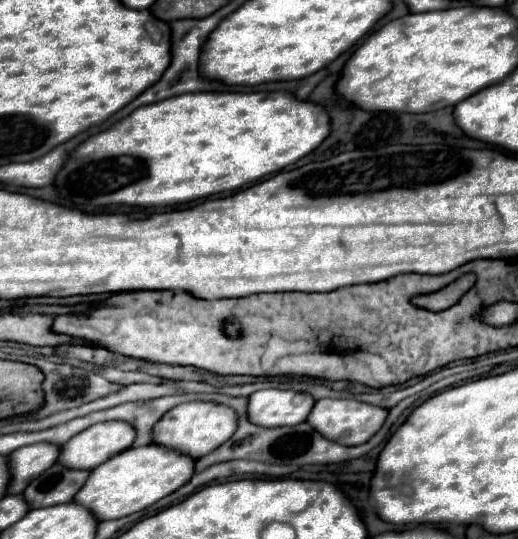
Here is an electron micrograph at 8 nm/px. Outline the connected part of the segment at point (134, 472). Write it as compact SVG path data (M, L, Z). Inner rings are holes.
M147 444L143 448L129 448L93 468L83 488L75 494L73 502L87 508L99 522L117 520L155 504L157 500L187 484L193 476L193 464L193 458L179 456L175 450L163 446Z

